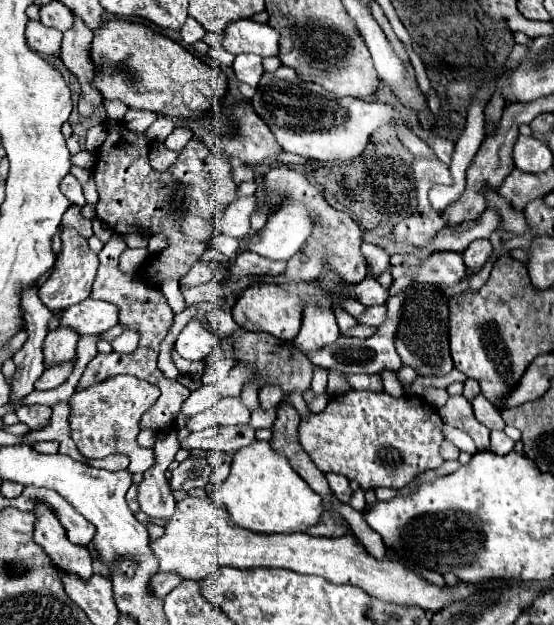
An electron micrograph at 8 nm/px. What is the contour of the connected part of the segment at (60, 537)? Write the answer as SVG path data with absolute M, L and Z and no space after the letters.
M36 506L34 514L38 516L36 520L36 530L34 530L34 540L36 544L40 544L44 548L44 552L52 558L54 566L66 570L66 572L72 572L76 574L80 580L88 580L92 576L92 556L90 556L90 550L88 548L78 548L74 546L68 538L66 538L66 532L62 530L62 526L58 524L58 518L54 516L54 512L48 508L48 506Z

